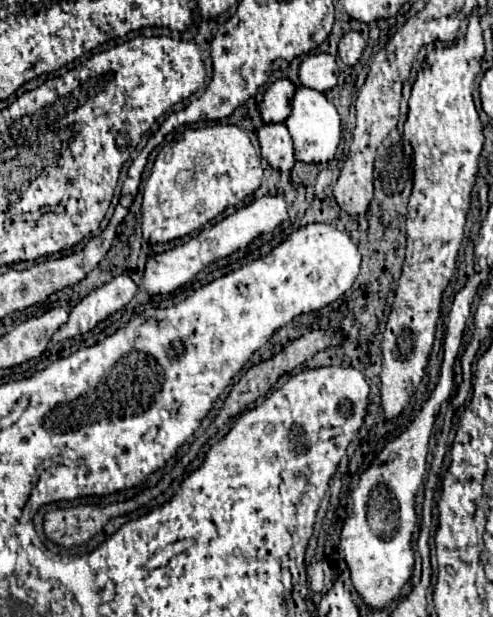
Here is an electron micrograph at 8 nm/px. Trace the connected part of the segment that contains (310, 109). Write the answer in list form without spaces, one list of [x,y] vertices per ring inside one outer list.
[[[298,88],[292,100],[292,114],[286,120],[286,126],[290,130],[290,136],[294,140],[294,156],[300,162],[328,162],[334,158],[336,148],[340,144],[342,132],[340,132],[340,116],[334,108],[334,104],[330,104],[326,100],[326,96],[318,90],[310,90],[310,88]]]

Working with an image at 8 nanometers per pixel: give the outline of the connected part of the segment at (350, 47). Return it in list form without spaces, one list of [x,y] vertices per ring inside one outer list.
[[[348,32],[348,34],[342,36],[342,40],[338,44],[338,56],[344,64],[354,66],[362,56],[364,46],[366,46],[366,42],[358,32]]]

